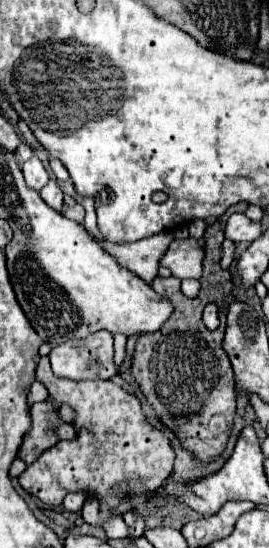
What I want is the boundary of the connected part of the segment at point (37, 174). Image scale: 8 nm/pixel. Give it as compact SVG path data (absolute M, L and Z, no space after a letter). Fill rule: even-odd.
M36 155L22 165L22 171L24 171L24 177L26 177L28 187L32 187L32 189L36 189L36 191L40 191L40 189L48 183L48 179L50 179L50 177L48 177L48 171L44 169L42 161L40 161Z

